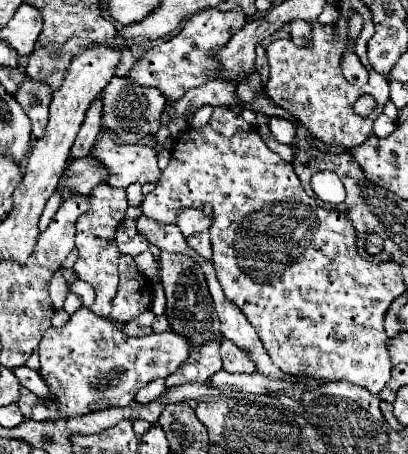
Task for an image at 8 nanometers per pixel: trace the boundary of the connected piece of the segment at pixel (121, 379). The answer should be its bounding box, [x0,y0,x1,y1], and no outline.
[32,307,192,421]

